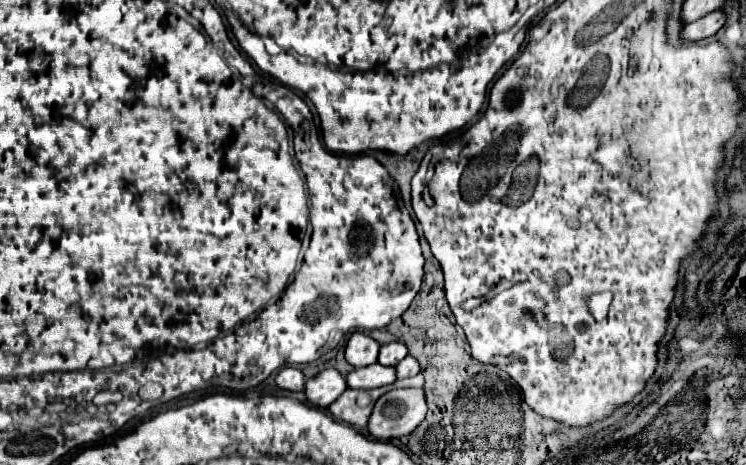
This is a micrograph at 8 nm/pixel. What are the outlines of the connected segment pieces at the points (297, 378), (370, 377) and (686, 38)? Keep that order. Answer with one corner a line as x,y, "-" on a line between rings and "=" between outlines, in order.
283,368
277,376
277,386
285,390
293,390
293,392
305,390
305,376
297,368
=
381,364
355,368
353,372
347,374
347,384
349,388
363,388
363,390
379,388
379,386
393,384
397,380
395,372
397,370
393,366
381,366
=
723,8
713,10
711,14
687,24
685,30
681,32
681,40
683,42
699,42
699,40
711,38
719,28
725,26
725,20
727,20
727,14

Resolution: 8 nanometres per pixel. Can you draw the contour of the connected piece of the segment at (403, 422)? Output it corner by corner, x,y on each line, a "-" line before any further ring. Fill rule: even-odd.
423,388
391,390
375,404
367,430
377,440
391,440
411,434
427,414

